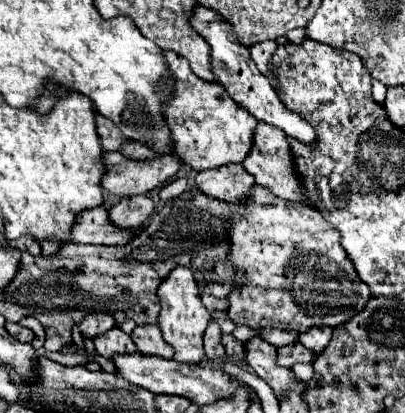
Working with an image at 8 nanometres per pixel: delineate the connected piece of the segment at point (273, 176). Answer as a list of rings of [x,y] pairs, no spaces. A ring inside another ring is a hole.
[[[258,122],[254,134],[252,134],[252,148],[242,166],[254,176],[256,184],[270,188],[274,194],[278,194],[282,200],[302,202],[302,196],[298,194],[298,178],[294,178],[294,172],[290,170],[290,144],[286,142],[286,134],[278,130],[272,124]]]

